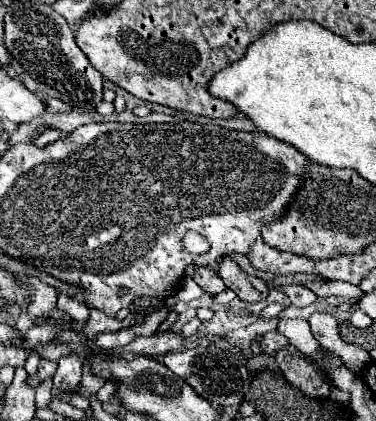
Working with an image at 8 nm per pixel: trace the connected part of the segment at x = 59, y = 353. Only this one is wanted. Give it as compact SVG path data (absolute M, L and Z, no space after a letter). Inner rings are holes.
M48 341L48 343L40 345L36 351L42 355L42 359L58 361L60 357L64 357L64 355L70 353L70 347L68 347L68 345L58 345L58 343L54 343L54 341Z

